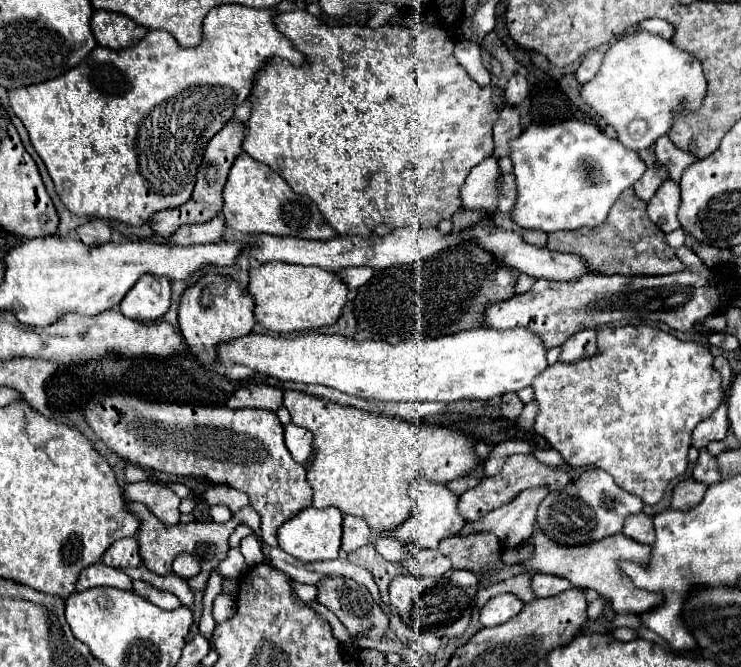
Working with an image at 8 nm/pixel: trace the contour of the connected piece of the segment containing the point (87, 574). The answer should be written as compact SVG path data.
M97 562L97 564L87 566L81 572L79 582L77 582L77 590L79 592L89 590L89 588L95 588L95 586L113 586L113 588L133 590L131 578L125 572L121 572L117 568L111 568L111 566L105 566L103 562Z

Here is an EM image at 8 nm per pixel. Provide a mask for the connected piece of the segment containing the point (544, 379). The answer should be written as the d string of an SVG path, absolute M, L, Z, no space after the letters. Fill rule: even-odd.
M623 326L623 328L603 328L599 330L597 334L597 344L599 344L599 354L593 356L593 358L587 358L587 360L579 360L579 362L555 362L551 366L547 366L545 372L541 372L535 380L533 380L533 394L535 394L535 402L537 402L537 416L535 416L535 432L539 436L543 436L565 460L567 466L597 466L597 468L603 468L605 472L609 472L617 486L623 488L625 492L629 494L635 494L639 496L645 504L657 504L669 482L677 476L681 476L685 470L687 470L687 454L689 454L689 448L691 448L691 432L695 430L695 426L709 418L717 406L721 402L725 402L725 390L721 386L721 376L713 370L711 362L713 362L713 354L709 352L707 346L699 346L699 344L693 344L693 342L683 342L675 336L671 336L669 332L663 332L663 330L657 330L657 328L651 328L651 326Z

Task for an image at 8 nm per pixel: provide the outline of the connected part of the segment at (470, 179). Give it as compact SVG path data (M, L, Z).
M485 158L481 164L477 164L471 174L467 176L463 188L461 188L461 202L467 210L497 210L497 178L501 176L497 168L495 158Z

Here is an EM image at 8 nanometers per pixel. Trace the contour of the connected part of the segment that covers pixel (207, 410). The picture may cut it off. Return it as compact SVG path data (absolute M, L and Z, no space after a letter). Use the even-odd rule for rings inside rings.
M97 390L83 406L83 414L93 432L119 458L135 466L207 478L213 484L229 484L245 492L261 516L261 538L271 546L277 546L279 526L311 506L313 488L305 478L303 464L293 462L285 448L283 426L275 412L151 402L127 392Z

